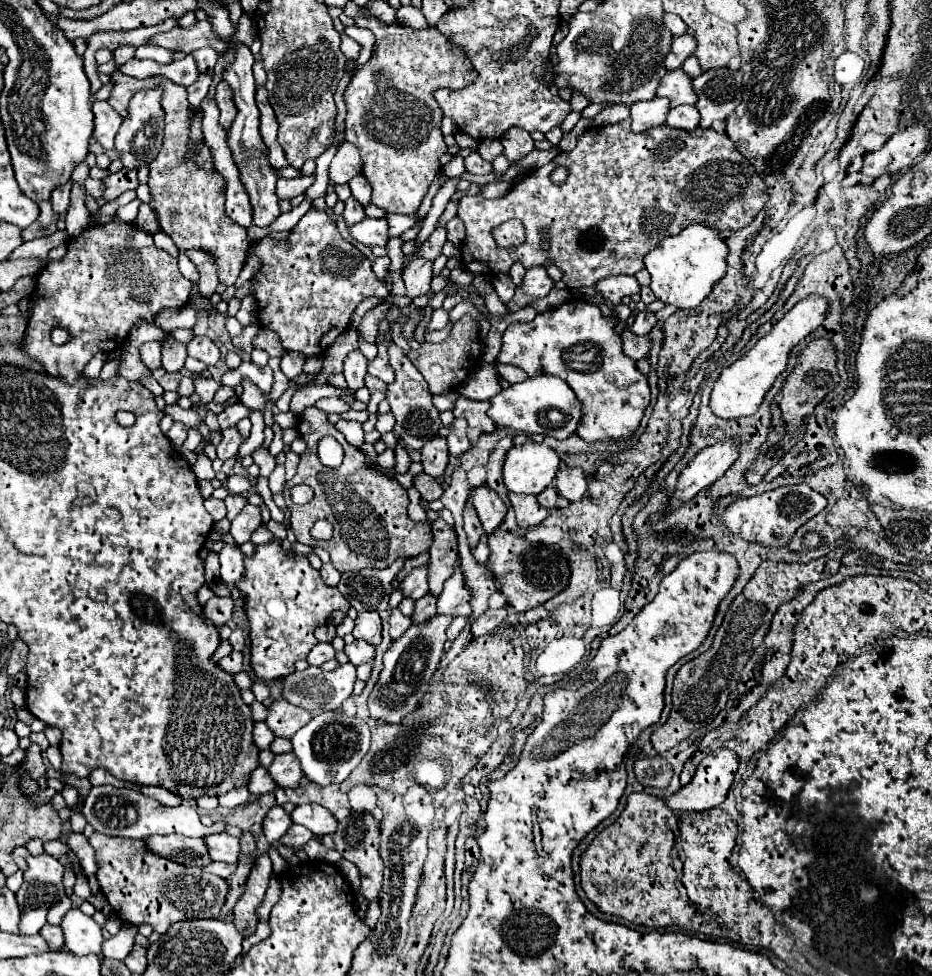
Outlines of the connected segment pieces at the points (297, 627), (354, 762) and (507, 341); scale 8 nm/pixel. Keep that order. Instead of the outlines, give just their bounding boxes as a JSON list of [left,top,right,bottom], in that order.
[[236,542,350,680],[292,710,370,786],[496,298,650,442]]

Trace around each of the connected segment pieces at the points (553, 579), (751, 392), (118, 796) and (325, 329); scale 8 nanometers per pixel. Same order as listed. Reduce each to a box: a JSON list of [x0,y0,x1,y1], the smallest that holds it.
[[486,526,570,612],[710,294,828,420],[84,786,204,840],[234,208,388,356]]

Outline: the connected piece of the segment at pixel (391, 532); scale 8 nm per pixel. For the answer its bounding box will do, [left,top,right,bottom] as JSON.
[284,406,432,572]

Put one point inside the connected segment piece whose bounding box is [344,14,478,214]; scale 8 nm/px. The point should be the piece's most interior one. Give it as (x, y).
(393, 119)

